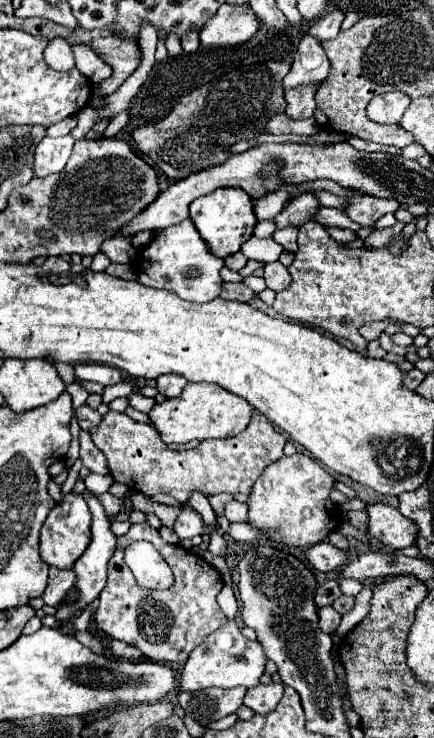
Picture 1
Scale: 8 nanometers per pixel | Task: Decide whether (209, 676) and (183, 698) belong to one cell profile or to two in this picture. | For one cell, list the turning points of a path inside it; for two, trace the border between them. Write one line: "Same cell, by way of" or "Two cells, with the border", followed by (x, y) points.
Two cells, with the border (179, 690), (187, 692), (196, 692), (199, 690), (214, 687), (226, 689), (245, 687), (248, 689)

